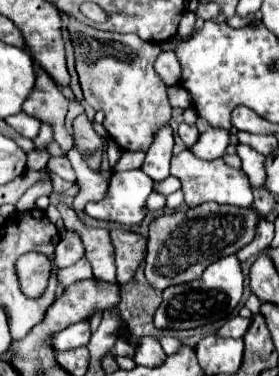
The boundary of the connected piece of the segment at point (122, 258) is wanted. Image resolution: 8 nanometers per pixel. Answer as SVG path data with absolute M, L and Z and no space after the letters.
M112 228L110 240L116 256L116 282L122 286L124 282L132 280L132 274L136 274L146 254L146 238L136 232Z

